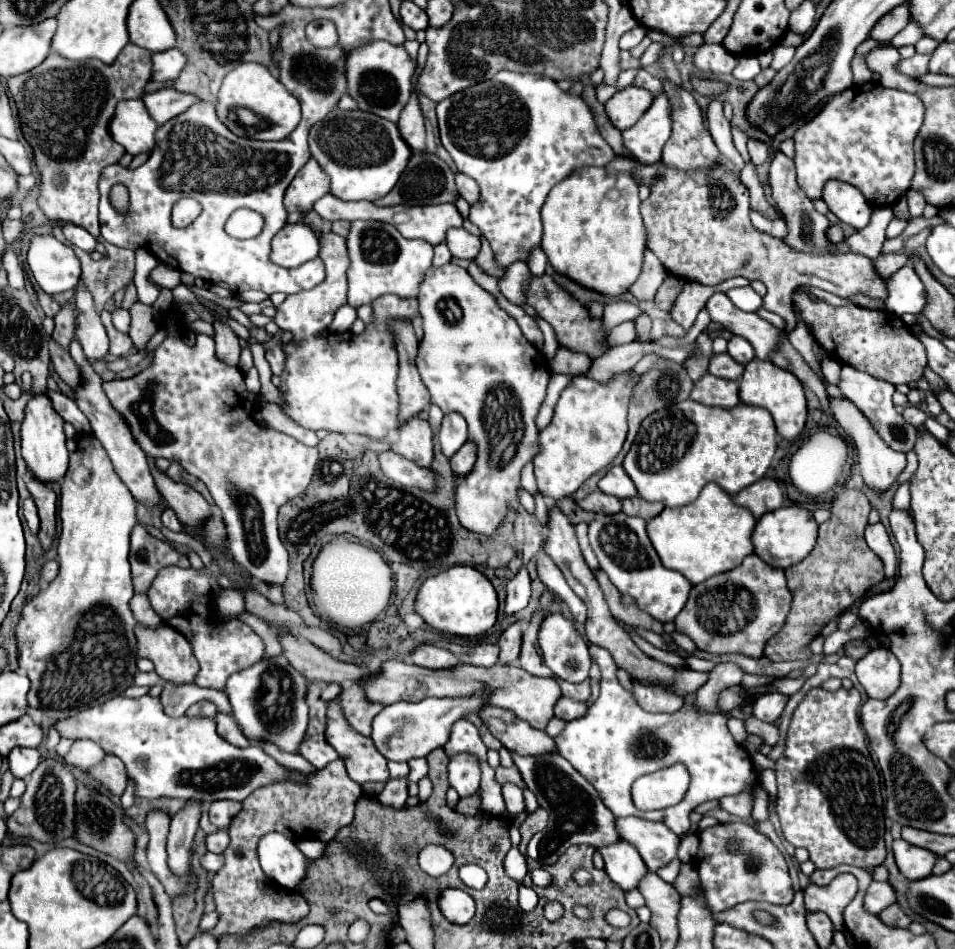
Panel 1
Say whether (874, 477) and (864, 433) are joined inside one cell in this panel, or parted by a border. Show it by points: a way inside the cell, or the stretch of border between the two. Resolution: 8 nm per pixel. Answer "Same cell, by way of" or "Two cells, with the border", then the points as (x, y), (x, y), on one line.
Same cell, by way of (870, 455)

